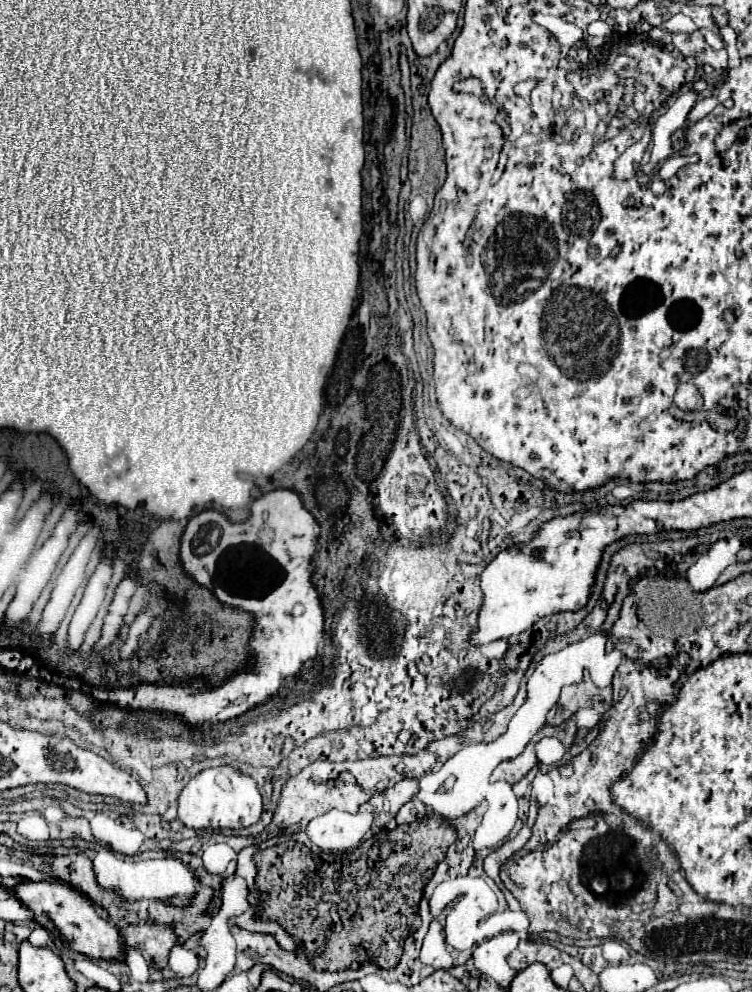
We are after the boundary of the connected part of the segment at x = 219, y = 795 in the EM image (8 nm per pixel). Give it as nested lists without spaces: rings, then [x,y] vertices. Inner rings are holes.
[[[230,765],[196,773],[178,797],[178,819],[192,829],[240,829],[254,825],[262,815],[262,795],[256,781]]]

